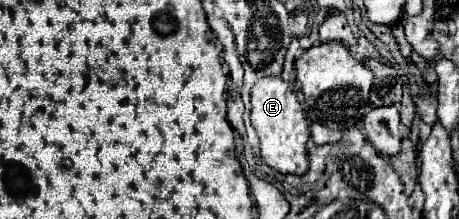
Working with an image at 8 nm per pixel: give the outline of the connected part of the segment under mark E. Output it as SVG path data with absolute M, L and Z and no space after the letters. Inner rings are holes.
M262 78L252 88L252 126L260 138L262 162L280 174L306 174L308 154L306 142L310 140L310 128L304 116L304 108L290 84L282 78Z

